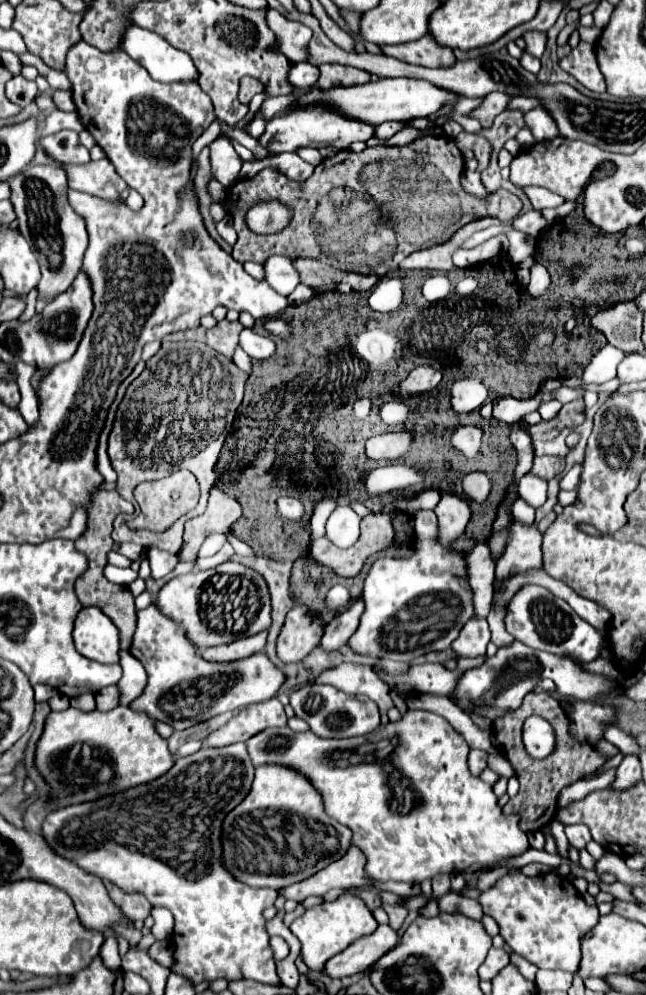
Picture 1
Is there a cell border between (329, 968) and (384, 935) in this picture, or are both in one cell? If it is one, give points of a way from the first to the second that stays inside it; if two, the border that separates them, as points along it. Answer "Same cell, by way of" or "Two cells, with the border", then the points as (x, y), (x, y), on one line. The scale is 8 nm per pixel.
Same cell, by way of (334, 969)

